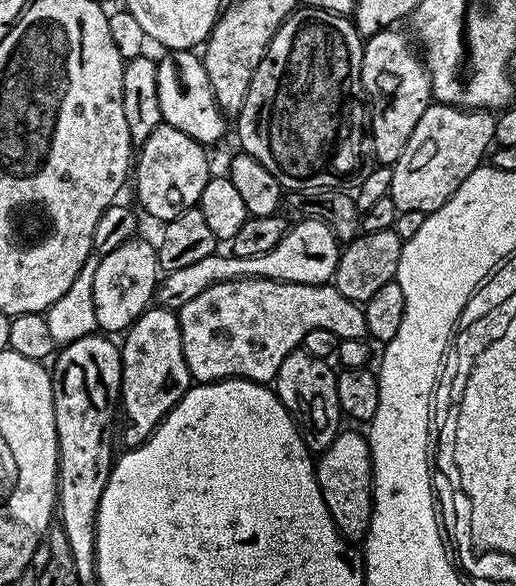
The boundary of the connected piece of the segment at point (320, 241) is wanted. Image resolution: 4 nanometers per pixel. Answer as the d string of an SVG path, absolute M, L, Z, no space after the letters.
M307 217L287 228L283 237L270 249L270 253L262 253L258 257L242 257L239 259L231 253L217 253L210 257L201 257L197 263L186 265L186 269L169 271L159 280L155 302L162 307L178 309L186 305L186 301L194 301L198 293L206 293L214 285L231 279L277 279L283 283L301 283L302 285L318 285L328 283L333 278L339 263L341 244L333 228L327 227L320 219Z

